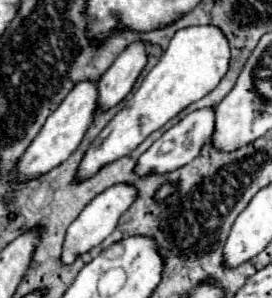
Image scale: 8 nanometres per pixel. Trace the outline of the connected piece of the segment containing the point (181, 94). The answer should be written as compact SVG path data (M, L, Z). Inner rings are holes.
M204 24L178 30L170 40L166 52L158 60L158 64L146 74L140 88L134 92L132 100L124 106L124 110L120 110L110 120L110 124L98 134L94 144L88 148L78 168L78 176L94 176L94 172L98 172L102 164L110 164L130 154L154 130L162 128L170 118L180 114L192 102L212 92L226 76L228 62L230 62L230 42L218 26Z

